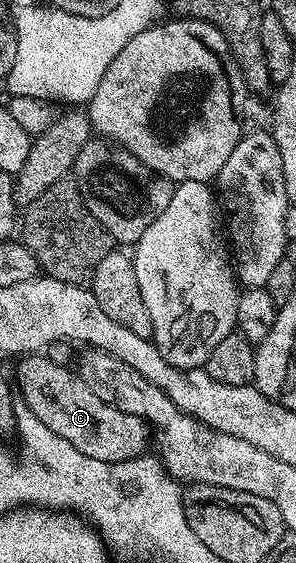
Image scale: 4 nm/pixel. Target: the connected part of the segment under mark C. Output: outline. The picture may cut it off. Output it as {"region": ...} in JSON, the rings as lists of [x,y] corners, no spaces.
{"region":[[[42,353],[27,354],[18,361],[20,363],[16,369],[20,374],[23,404],[36,418],[90,459],[126,462],[145,454],[152,433],[144,418],[130,415],[116,405],[104,402],[90,389],[79,372],[57,365],[54,360],[44,356]]]}

